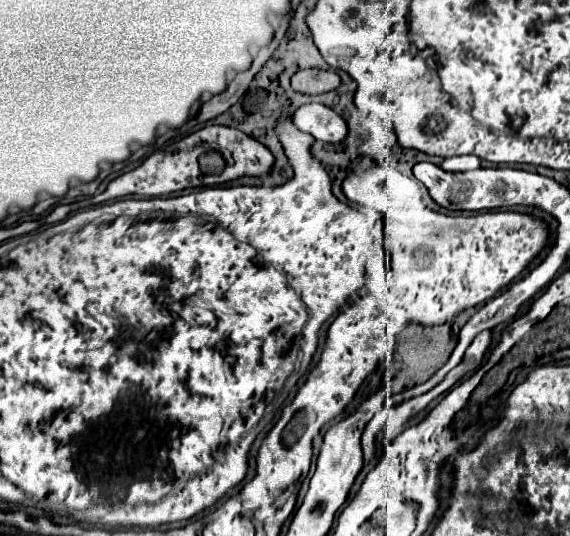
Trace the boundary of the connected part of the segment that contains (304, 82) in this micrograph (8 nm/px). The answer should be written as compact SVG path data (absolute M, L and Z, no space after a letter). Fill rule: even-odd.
M303 69L291 77L291 87L299 93L319 95L337 89L341 83L335 71L321 71L321 69Z

